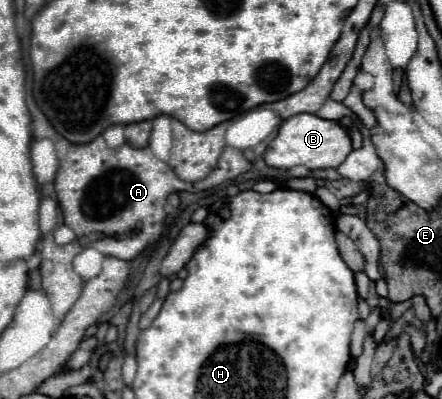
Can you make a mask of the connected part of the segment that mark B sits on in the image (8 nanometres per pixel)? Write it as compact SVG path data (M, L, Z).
M299 113L281 123L277 137L269 143L263 159L269 167L291 169L295 165L303 165L307 169L327 169L339 167L351 149L349 133L337 121L327 121L311 113Z

